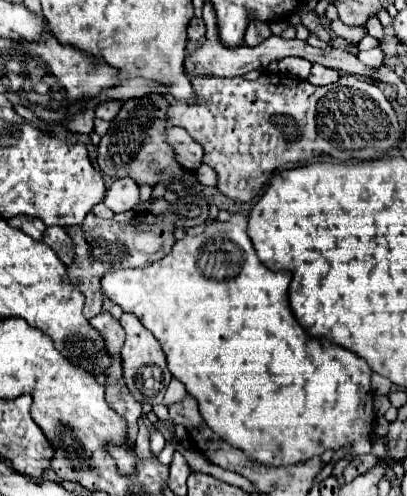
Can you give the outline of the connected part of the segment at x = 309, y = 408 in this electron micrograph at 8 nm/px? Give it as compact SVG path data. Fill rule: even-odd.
M233 214L231 220L225 224L215 222L199 236L185 236L183 240L177 240L173 250L155 264L149 264L145 268L135 268L135 270L107 272L101 278L103 294L113 304L121 306L123 312L135 314L139 318L139 322L159 340L159 344L165 352L165 358L167 358L169 372L177 380L181 380L185 384L187 392L199 402L199 410L201 410L201 416L207 422L207 426L213 428L213 432L217 436L221 436L225 442L243 450L251 460L257 460L267 466L289 466L289 464L311 460L313 456L321 456L325 450L337 452L345 446L351 446L353 456L371 452L371 438L369 436L371 436L371 428L375 422L375 412L373 412L373 394L369 394L369 392L371 392L373 370L369 368L369 364L361 356L353 354L351 350L343 350L341 346L329 344L325 338L313 338L299 326L299 322L295 320L295 316L289 308L289 298L287 298L287 288L289 288L293 274L287 270L271 272L269 268L265 268L259 262L255 248L253 248L245 230L247 230L247 218L241 214Z

